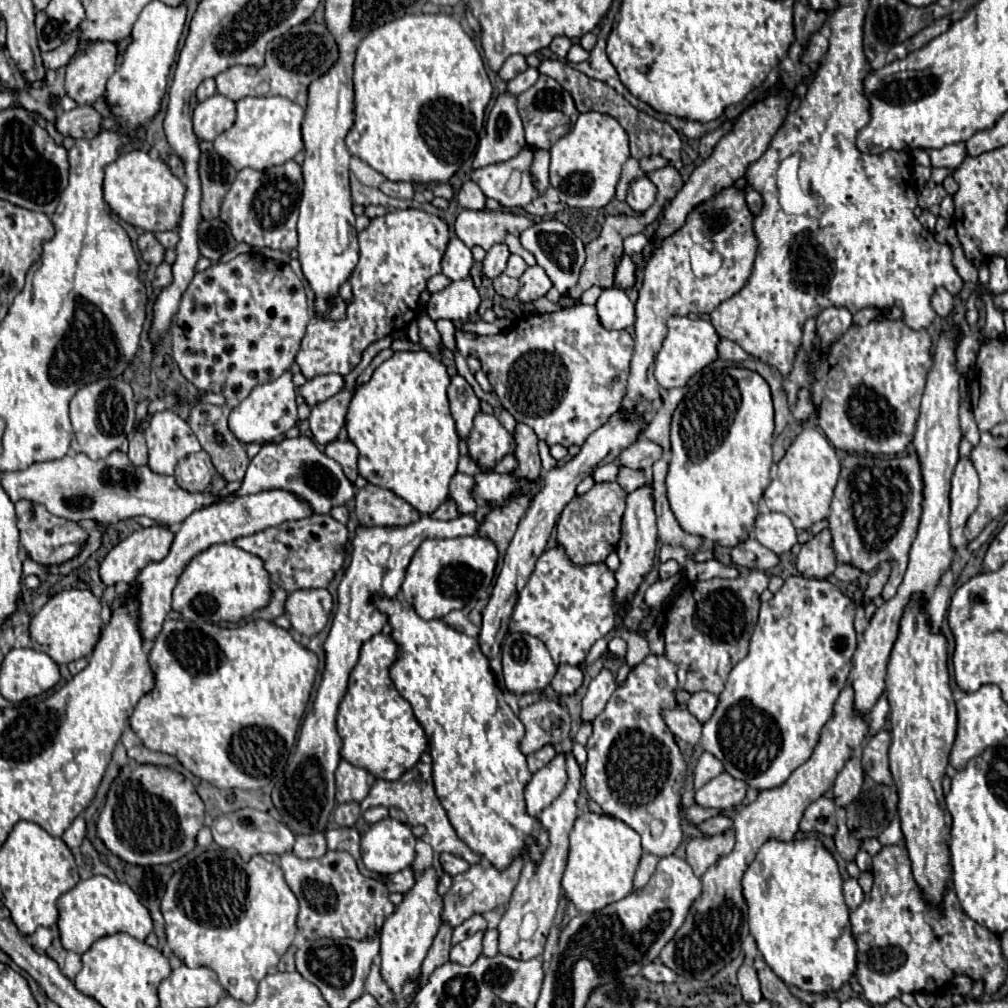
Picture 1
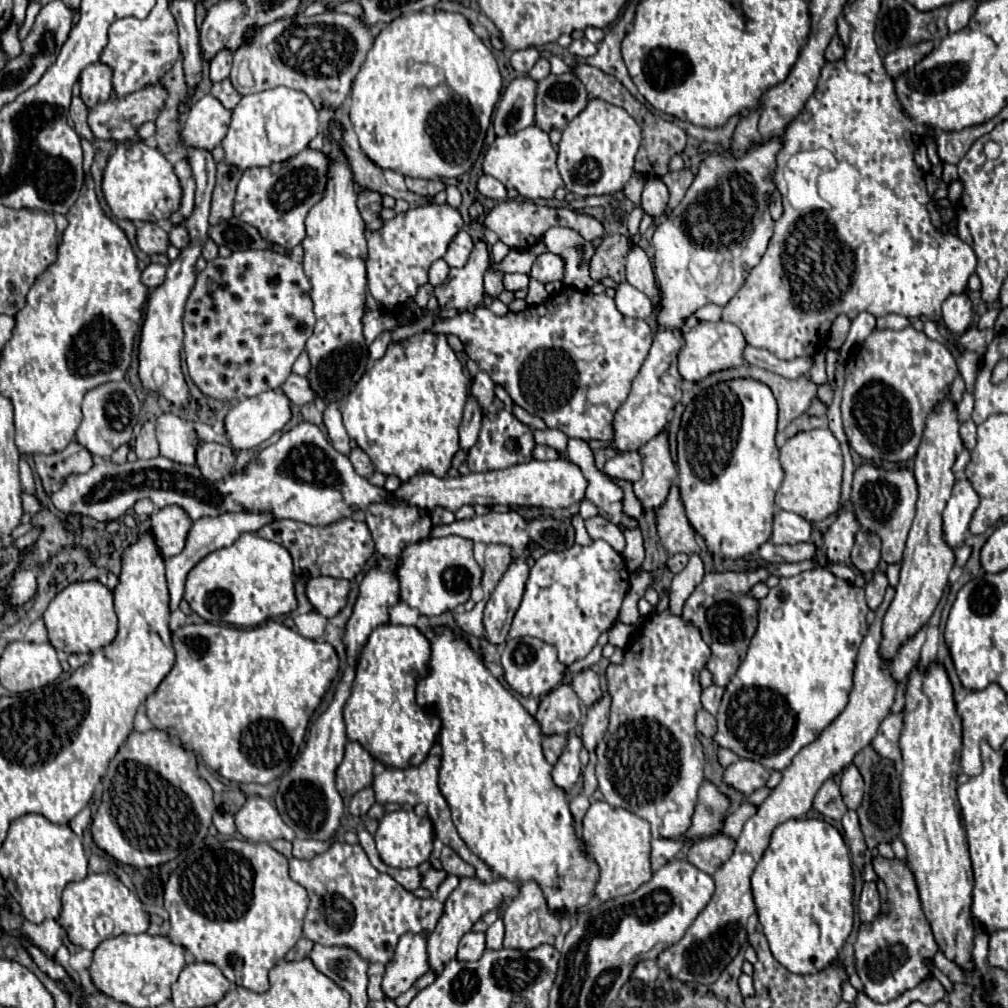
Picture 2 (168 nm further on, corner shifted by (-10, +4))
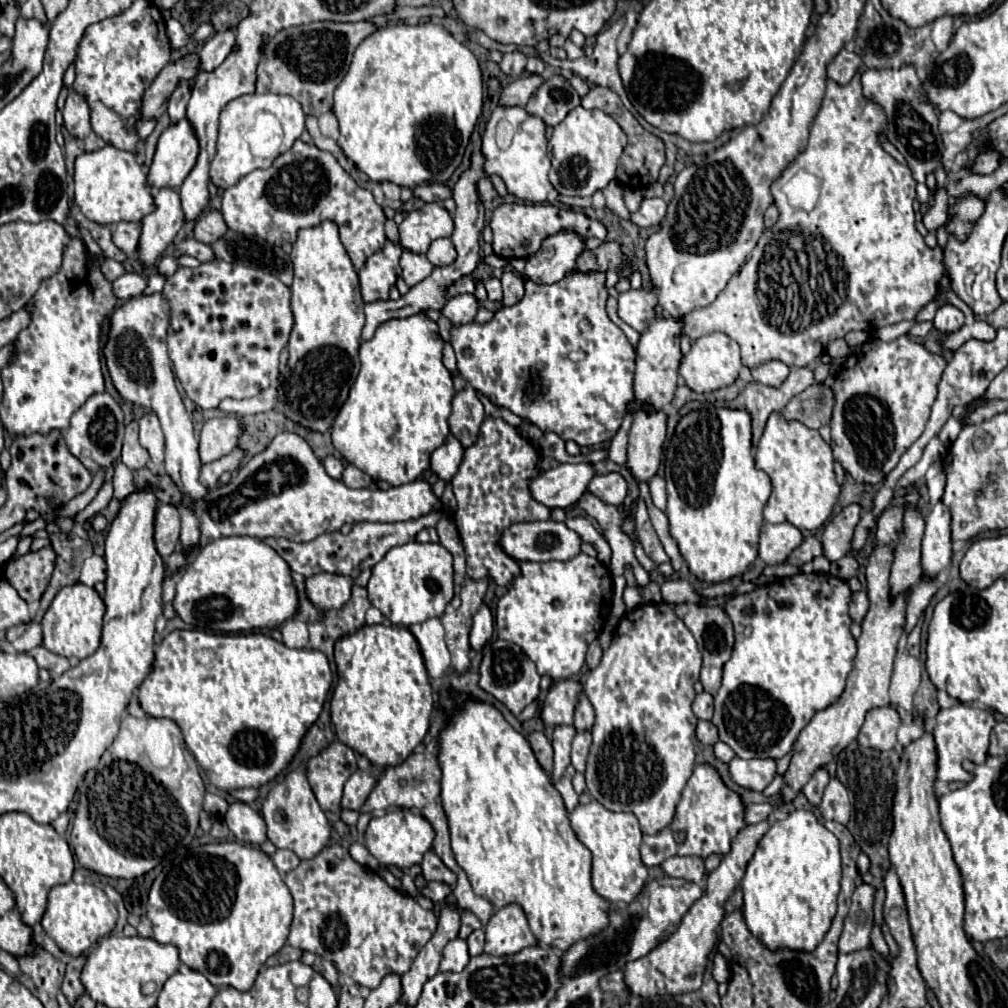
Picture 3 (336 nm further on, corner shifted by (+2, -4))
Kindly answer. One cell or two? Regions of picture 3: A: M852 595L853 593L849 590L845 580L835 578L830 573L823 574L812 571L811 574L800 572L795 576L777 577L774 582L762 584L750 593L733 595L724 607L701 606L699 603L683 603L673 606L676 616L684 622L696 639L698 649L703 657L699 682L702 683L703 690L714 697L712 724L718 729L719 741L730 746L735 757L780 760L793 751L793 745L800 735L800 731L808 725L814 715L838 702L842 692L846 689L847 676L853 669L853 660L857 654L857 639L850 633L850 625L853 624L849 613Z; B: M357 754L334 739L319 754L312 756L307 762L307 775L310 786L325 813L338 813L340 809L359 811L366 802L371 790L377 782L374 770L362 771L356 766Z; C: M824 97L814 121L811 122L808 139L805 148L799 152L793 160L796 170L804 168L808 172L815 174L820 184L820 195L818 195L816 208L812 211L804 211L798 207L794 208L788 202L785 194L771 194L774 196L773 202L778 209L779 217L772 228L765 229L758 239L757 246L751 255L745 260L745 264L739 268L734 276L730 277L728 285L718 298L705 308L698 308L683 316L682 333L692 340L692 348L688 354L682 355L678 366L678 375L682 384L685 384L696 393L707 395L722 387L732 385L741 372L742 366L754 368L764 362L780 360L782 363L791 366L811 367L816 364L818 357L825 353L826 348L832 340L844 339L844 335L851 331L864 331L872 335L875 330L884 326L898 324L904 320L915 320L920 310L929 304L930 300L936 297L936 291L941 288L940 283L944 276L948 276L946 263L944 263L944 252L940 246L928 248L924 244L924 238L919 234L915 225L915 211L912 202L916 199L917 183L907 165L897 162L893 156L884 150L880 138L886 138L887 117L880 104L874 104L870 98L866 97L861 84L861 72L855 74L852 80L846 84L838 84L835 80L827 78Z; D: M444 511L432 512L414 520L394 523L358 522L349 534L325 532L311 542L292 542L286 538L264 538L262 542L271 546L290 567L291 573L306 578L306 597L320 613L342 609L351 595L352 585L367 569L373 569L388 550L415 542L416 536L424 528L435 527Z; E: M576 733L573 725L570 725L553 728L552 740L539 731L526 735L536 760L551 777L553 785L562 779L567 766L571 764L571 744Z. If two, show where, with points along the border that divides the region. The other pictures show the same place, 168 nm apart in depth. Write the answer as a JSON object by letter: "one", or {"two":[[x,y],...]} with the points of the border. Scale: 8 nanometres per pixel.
{"A":{"two":[[724,607],[733,628],[734,642],[731,655],[723,664],[720,685],[714,695]]},"B":{"two":[[358,768],[345,781],[342,788],[341,808]]},"C":{"two":[[692,343],[705,333],[721,331],[737,343],[743,365]]},"D":{"two":[[306,579],[315,573],[326,572],[347,575],[355,580]]},"E":{"two":[[551,740],[552,766],[550,775]]}}

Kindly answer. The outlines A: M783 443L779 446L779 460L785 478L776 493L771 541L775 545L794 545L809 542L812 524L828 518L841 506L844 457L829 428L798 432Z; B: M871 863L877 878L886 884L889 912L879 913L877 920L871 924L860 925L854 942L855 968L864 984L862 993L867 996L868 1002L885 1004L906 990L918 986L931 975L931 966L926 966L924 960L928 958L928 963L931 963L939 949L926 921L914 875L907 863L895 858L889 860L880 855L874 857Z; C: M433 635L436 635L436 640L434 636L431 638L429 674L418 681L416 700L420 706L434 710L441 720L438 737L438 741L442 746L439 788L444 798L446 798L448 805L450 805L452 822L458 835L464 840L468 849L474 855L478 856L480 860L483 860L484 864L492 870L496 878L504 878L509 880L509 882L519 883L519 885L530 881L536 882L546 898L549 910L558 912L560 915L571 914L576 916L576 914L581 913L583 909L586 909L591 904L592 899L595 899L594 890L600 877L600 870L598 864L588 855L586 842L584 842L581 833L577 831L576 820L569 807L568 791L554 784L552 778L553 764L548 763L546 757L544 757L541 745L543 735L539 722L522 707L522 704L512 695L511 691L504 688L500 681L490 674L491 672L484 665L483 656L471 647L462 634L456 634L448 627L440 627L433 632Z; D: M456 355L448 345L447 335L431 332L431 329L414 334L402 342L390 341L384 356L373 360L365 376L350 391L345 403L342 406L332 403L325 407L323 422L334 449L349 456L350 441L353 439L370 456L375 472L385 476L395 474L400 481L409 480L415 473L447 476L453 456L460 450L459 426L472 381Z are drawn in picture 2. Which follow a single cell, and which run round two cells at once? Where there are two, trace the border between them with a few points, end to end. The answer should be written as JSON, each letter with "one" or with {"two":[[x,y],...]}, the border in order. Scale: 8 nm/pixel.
{"A":{"two":[[776,509],[781,508],[793,511],[811,524]]},"B":"one","C":"one","D":{"two":[[341,406],[340,414],[343,427],[351,438]]}}

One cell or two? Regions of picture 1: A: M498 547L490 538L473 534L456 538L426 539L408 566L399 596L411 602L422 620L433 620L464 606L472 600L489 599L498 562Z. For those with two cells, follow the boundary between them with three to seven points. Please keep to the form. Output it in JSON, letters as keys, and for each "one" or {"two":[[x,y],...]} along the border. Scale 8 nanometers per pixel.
{"A":"one"}

